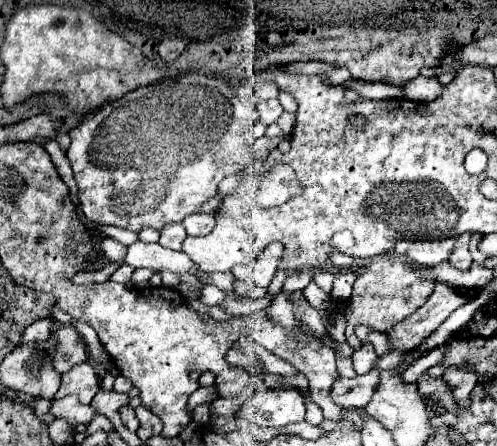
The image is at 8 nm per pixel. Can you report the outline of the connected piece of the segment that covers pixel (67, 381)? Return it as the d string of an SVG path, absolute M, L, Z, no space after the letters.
M83 362L83 364L73 366L61 378L61 388L55 398L75 394L75 396L83 398L83 404L91 404L91 400L99 392L99 388L101 388L101 378L99 378L97 370L89 362Z

